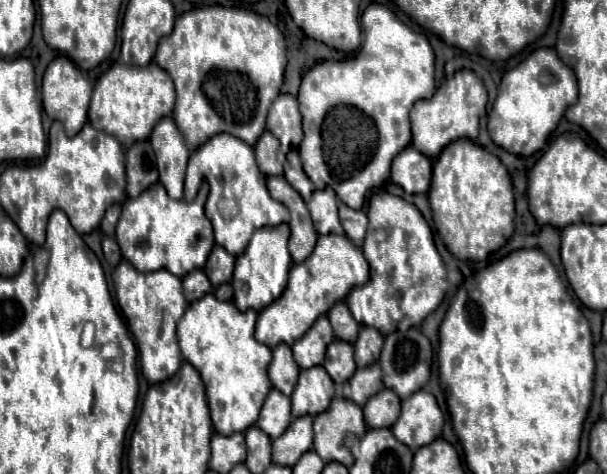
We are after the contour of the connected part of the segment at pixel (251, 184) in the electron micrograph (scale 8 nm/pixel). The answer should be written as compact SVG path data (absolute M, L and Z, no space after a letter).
M213 135L189 157L185 199L193 201L203 183L209 185L205 211L215 229L215 243L225 247L235 257L243 253L243 247L247 245L247 235L251 235L253 229L287 223L287 207L271 199L265 187L265 175L261 175L255 163L253 147L243 143L241 139L235 139L233 135Z

